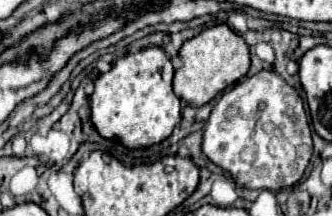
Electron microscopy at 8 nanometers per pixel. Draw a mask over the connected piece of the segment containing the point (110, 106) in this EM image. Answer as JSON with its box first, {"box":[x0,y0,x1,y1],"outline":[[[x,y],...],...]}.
{"box":[91,46,181,148],"outline":[[[151,46],[135,54],[125,54],[113,62],[113,68],[95,80],[95,92],[91,96],[91,120],[103,138],[119,138],[127,148],[145,148],[165,140],[173,128],[181,122],[181,100],[173,88],[173,64],[163,48]]]}

